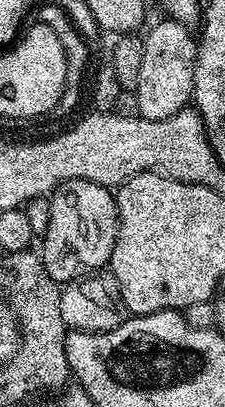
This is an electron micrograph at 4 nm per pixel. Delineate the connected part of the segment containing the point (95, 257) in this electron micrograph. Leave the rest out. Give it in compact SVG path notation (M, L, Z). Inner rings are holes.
M71 180L57 187L49 198L51 224L39 249L47 276L58 284L73 281L86 272L97 272L108 263L117 239L117 200L106 187L87 180Z

